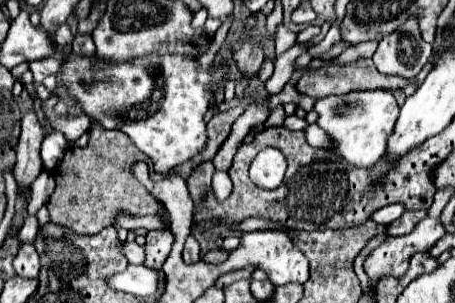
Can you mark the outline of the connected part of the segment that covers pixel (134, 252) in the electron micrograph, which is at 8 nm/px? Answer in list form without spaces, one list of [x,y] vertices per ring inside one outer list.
[[[121,242],[121,254],[129,260],[129,264],[141,264],[145,260],[145,248],[137,242]]]

